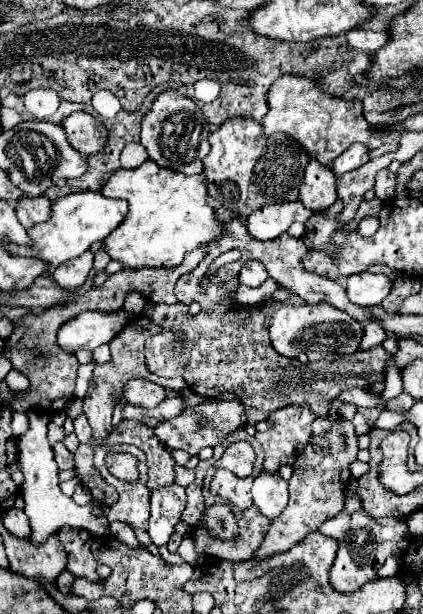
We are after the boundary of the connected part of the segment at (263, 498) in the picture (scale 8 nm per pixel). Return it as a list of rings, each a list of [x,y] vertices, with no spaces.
[[[261,472],[253,482],[253,504],[267,520],[275,520],[287,506],[287,482],[279,472]]]

